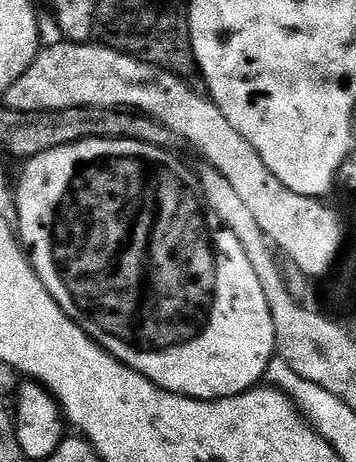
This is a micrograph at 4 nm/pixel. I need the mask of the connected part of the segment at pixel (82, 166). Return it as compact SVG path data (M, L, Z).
M89 139L57 147L53 151L45 151L30 158L24 164L27 166L24 167L19 181L17 177L17 236L25 246L31 266L35 268L35 273L49 295L53 295L53 299L91 336L92 341L112 353L130 369L136 369L142 377L148 377L160 389L198 401L220 401L223 397L246 393L266 378L269 363L277 353L273 315L269 311L265 291L261 291L261 279L257 279L257 274L253 272L253 263L249 263L249 255L245 255L245 247L241 247L237 235L225 228L222 221L208 209L203 190L199 188L198 176L194 172L190 173L175 156L174 152L136 141Z

